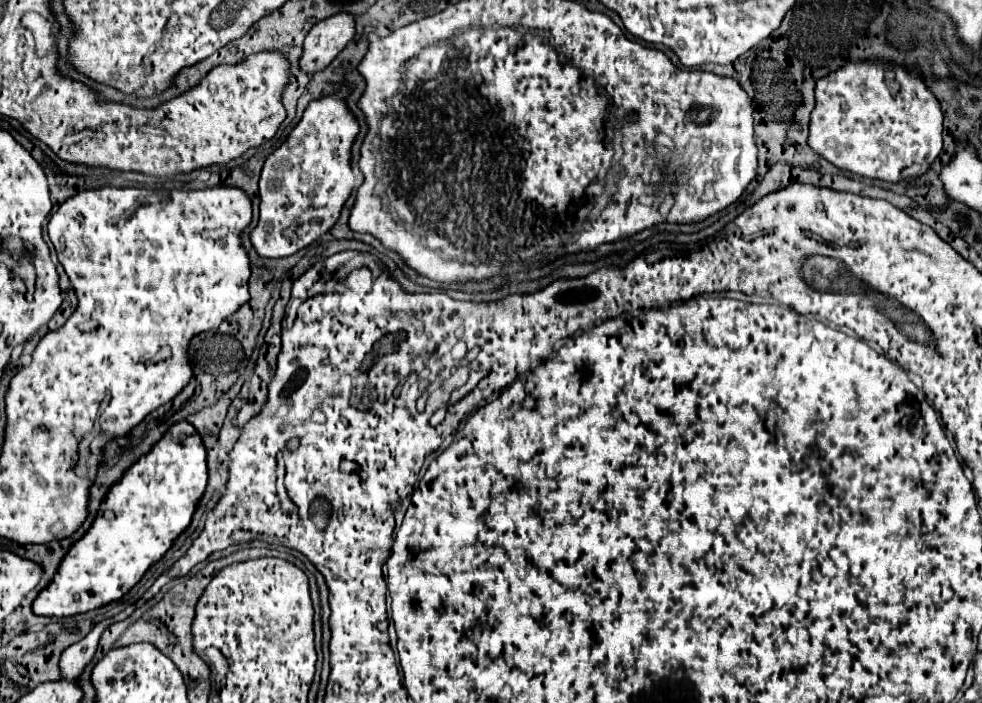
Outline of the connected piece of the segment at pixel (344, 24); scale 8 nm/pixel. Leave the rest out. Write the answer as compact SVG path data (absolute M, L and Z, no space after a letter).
M339 12L327 20L317 22L305 38L301 68L311 74L321 72L353 40L353 36L355 16L349 12Z

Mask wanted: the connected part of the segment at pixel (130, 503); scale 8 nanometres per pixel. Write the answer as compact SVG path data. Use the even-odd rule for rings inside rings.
M189 422L173 424L173 428L161 438L161 444L157 444L157 448L149 452L149 456L143 456L137 464L133 464L133 468L129 468L123 480L119 480L107 492L107 500L105 504L101 504L101 512L97 514L93 526L81 540L77 540L69 548L53 582L45 590L41 590L39 596L35 598L33 612L37 616L57 618L75 616L101 608L127 594L143 578L149 566L163 558L163 554L173 546L175 538L189 528L193 512L205 494L207 480L209 480L207 450L203 446L201 436Z

